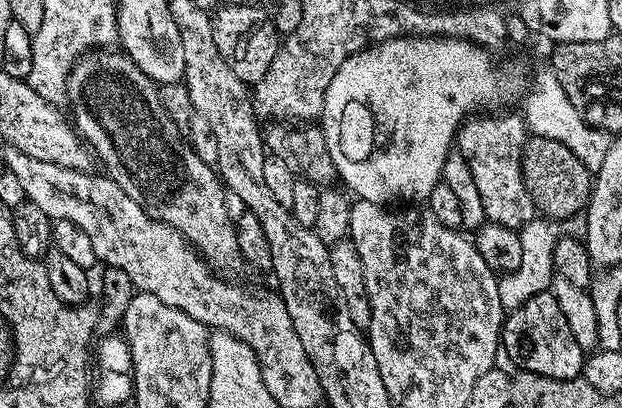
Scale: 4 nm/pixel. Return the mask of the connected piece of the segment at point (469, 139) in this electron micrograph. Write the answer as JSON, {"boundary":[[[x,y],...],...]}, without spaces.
{"boundary":[[[477,113],[466,119],[457,133],[455,147],[466,158],[471,174],[475,177],[486,220],[520,232],[521,228],[532,223],[535,218],[535,208],[531,193],[527,193],[521,164],[521,151],[527,138],[527,128],[520,114],[493,114],[497,113]]]}

